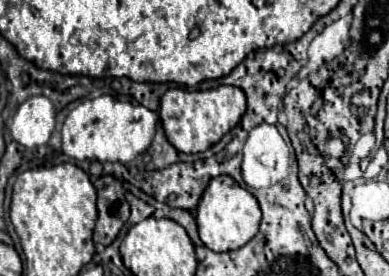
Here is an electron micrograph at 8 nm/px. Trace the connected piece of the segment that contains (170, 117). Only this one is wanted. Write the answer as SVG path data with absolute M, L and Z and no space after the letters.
M218 86L212 90L196 90L196 92L170 88L160 98L158 112L170 144L184 154L196 154L196 152L208 150L226 132L238 126L242 114L246 112L246 96L242 88L236 88L236 86Z

